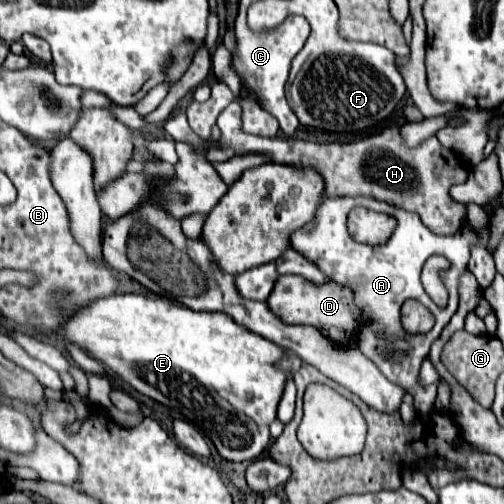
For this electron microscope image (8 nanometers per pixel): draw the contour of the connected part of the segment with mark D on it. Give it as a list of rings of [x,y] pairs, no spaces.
[[[279,276],[271,296],[267,298],[271,312],[275,312],[287,324],[309,324],[323,330],[339,344],[353,344],[353,332],[361,322],[359,308],[353,304],[353,294],[349,288],[343,288],[333,282],[325,282],[323,286],[315,286],[301,276]]]

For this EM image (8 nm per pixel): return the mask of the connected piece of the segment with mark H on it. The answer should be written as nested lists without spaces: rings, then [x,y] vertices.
[[[231,90],[235,92],[235,100],[223,110],[217,119],[217,126],[220,128],[221,140],[219,146],[215,148],[205,148],[207,160],[209,162],[225,162],[235,154],[265,154],[269,156],[269,160],[275,164],[287,164],[287,166],[297,166],[297,168],[311,168],[315,172],[319,172],[319,176],[323,176],[323,184],[325,184],[325,196],[369,196],[375,200],[383,200],[395,208],[407,210],[407,212],[415,212],[421,222],[433,232],[433,234],[455,234],[467,216],[467,204],[455,202],[449,196],[449,188],[453,184],[461,184],[467,180],[469,170],[465,164],[461,164],[453,152],[443,150],[443,146],[439,144],[437,136],[431,136],[427,140],[423,140],[423,144],[415,146],[415,148],[407,148],[403,144],[401,138],[401,130],[389,130],[387,134],[383,134],[383,138],[375,140],[375,146],[355,146],[355,142],[351,144],[315,144],[315,142],[305,142],[305,140],[295,140],[295,138],[261,138],[261,136],[251,136],[247,132],[243,132],[241,126],[241,108],[239,108],[239,100],[241,100],[241,90]]]

